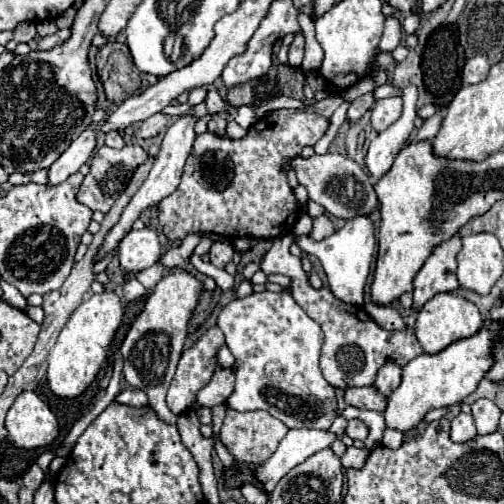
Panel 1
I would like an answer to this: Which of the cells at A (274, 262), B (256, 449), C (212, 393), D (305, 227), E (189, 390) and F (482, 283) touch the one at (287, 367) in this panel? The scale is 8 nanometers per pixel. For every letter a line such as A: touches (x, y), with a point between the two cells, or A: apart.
A: touches (322, 340)
B: touches (260, 409)
C: touches (234, 386)
D: apart
E: touches (223, 333)
F: apart

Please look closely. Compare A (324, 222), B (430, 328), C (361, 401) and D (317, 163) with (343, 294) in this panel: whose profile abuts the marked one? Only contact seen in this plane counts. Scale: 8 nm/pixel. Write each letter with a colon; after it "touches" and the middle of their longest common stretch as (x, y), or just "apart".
A: touches (323, 238)
B: apart
C: apart
D: touches (356, 216)

